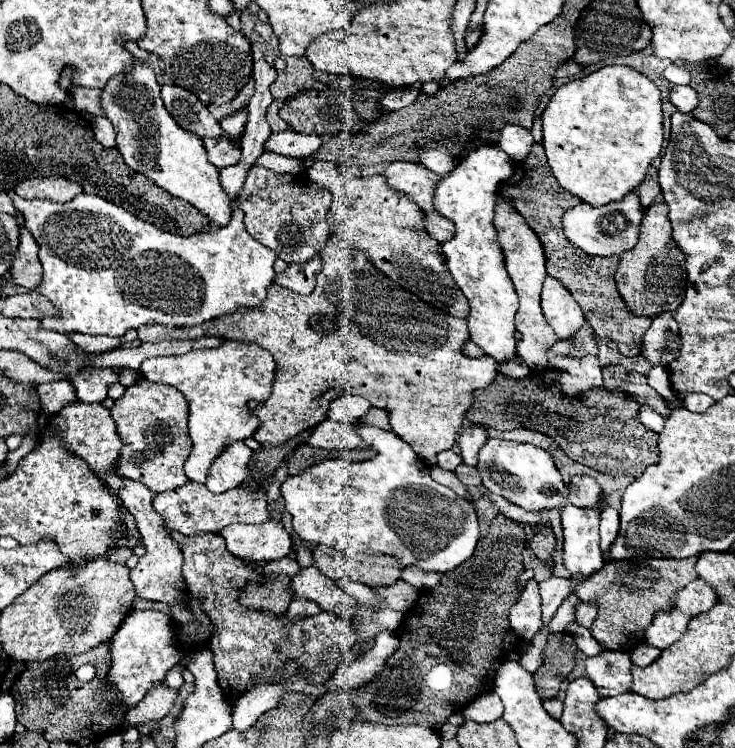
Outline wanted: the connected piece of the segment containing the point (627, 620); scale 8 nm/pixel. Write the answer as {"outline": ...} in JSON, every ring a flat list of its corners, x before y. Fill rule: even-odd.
{"outline":[[638,558,638,560,606,560,604,566,590,574,576,594,584,602,598,606,598,618,592,624,592,636,606,646,606,650,630,652,642,642,644,628,652,622,656,610,666,610,676,590,696,580,696,558,672,560,672,558]]}

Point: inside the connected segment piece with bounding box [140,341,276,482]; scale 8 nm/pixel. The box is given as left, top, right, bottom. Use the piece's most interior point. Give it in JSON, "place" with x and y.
{"place":[237,372]}

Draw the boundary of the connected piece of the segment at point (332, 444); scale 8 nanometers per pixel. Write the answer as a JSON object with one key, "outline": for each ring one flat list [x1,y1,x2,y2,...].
{"outline":[[324,420,314,428,308,444,324,450,358,450,362,448,362,438,356,434,354,426]]}

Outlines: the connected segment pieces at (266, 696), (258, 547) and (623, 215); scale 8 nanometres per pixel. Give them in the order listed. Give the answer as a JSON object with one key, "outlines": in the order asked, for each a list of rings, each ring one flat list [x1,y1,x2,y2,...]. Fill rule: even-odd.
{"outlines":[[[304,674,290,678,286,682,280,684,260,684,254,686,252,690,248,690,246,694,242,694,236,702,236,714,234,714,234,730,248,730,256,718,274,708,280,700,280,694,288,694,288,692,306,692,306,694,317,693,317,687,310,687,306,682]],[[268,518,262,524,234,524,234,526,226,526,226,530,222,530,220,536,226,540,228,550,234,556,250,558,250,560,280,560,292,550,292,538,290,538,288,530,284,528,284,522,282,520,274,520,274,518]],[[630,192,620,202,610,202,608,206,590,206,588,202,582,202,564,214,562,226,564,226,566,238,570,238,570,242,574,242,574,246,584,250,586,254,620,256,622,252,630,250,638,242,642,214,644,210,642,210,642,204,638,202,638,194]]]}

